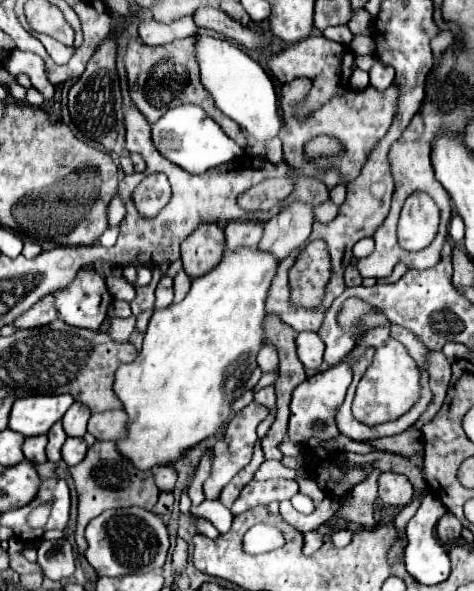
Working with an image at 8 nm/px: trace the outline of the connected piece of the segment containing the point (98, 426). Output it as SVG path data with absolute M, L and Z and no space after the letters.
M102 411L94 413L88 421L88 433L92 433L98 441L116 441L126 435L126 413L118 411Z

